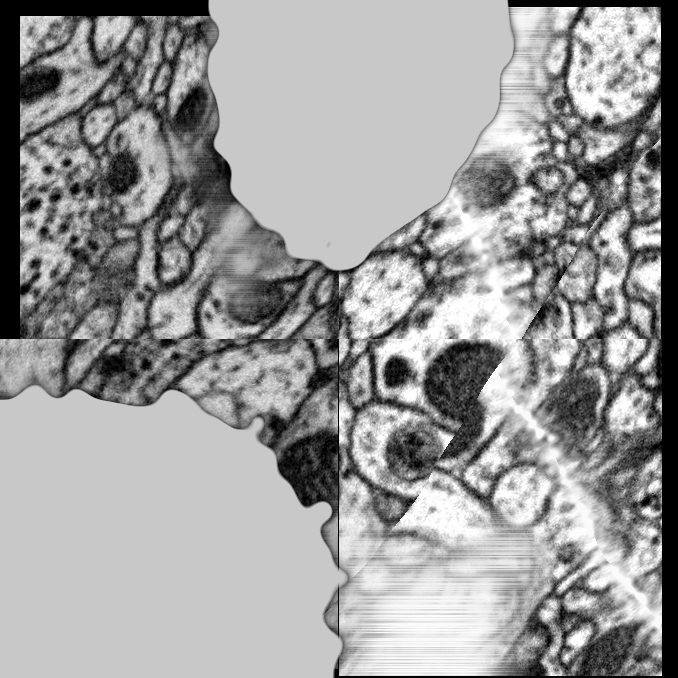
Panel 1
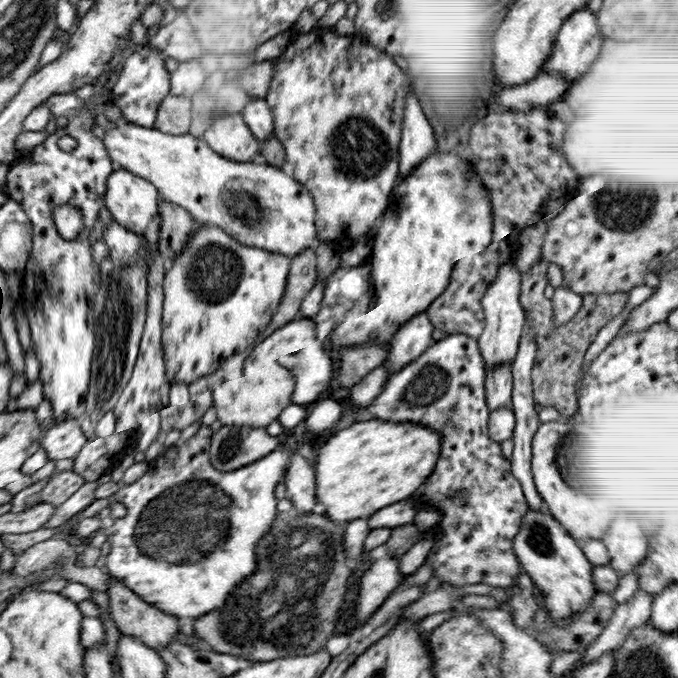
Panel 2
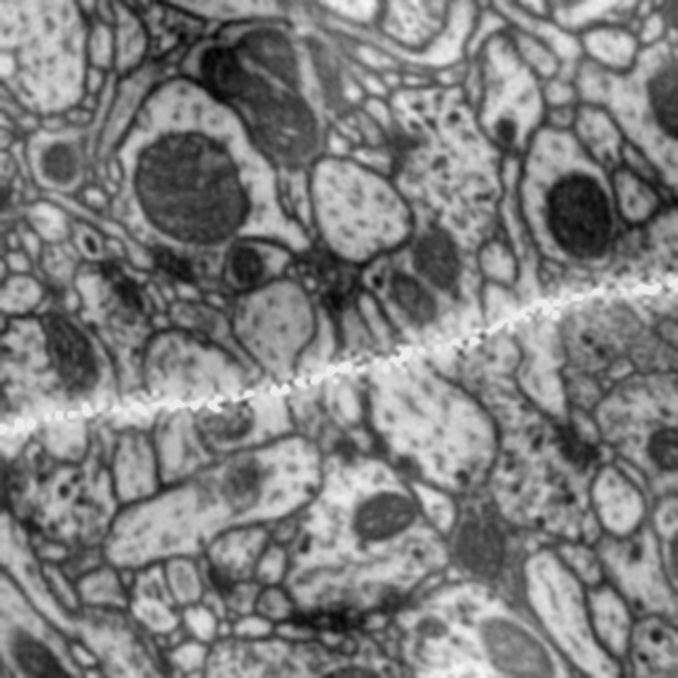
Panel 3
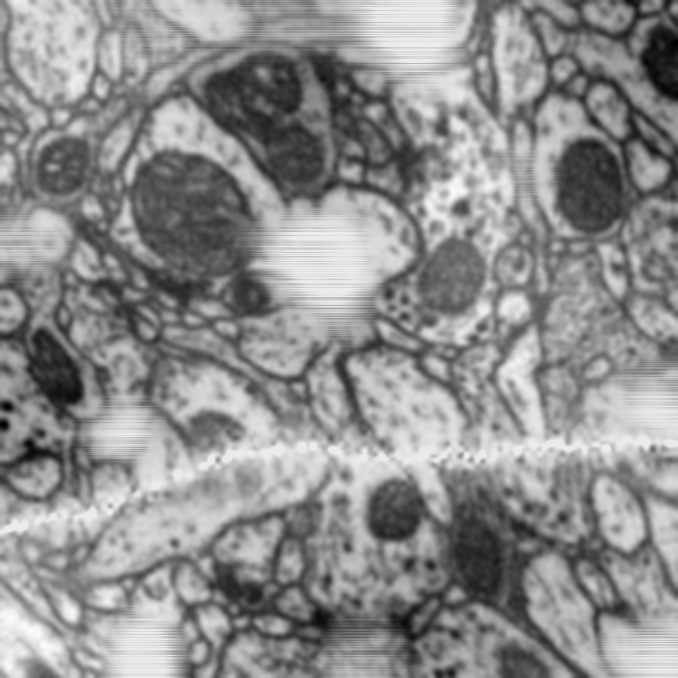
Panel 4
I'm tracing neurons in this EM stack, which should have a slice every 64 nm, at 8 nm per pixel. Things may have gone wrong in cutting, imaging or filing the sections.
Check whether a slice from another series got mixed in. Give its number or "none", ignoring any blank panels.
none

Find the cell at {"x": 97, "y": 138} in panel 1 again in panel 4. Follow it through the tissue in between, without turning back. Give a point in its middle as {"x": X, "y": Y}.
{"x": 650, "y": 171}

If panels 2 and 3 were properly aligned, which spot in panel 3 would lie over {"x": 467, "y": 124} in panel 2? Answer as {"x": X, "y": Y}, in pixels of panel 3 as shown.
{"x": 496, "y": 521}

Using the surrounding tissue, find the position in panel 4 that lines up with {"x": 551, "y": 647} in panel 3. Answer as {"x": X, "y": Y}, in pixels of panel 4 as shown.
{"x": 557, "y": 662}

